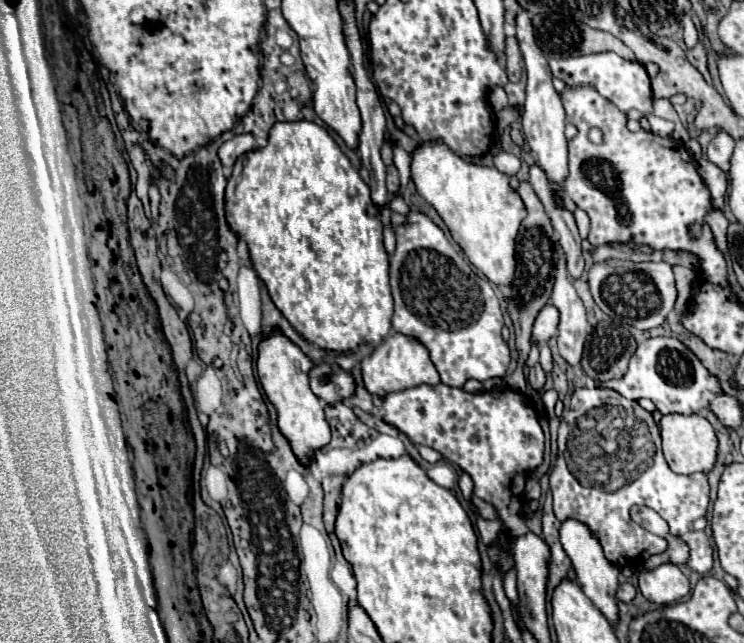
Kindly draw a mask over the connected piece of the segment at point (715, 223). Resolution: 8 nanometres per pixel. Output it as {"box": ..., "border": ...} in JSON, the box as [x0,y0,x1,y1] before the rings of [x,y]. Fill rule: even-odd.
{"box":[706,208,728,254],"border":[[[712,208],[712,214],[706,218],[706,223],[710,224],[710,228],[712,228],[712,232],[714,232],[714,238],[716,238],[716,246],[718,246],[718,250],[720,250],[722,254],[726,254],[726,252],[728,252],[728,242],[726,242],[728,220],[726,220],[726,216],[724,216],[720,210]]]}

